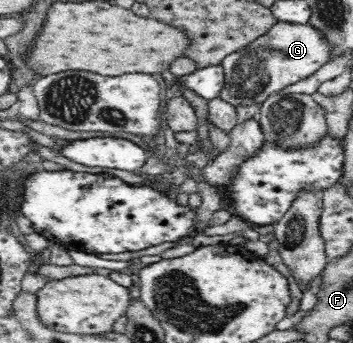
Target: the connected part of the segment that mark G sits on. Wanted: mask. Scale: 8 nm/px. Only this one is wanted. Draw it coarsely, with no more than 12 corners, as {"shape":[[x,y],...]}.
{"shape":[[276,21],[224,57],[219,95],[261,103],[314,74],[334,47],[309,22]]}

